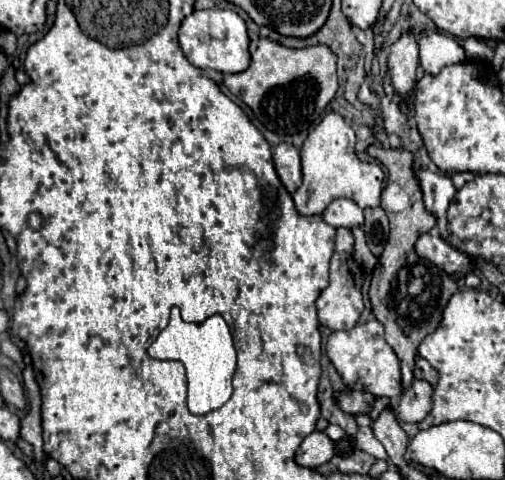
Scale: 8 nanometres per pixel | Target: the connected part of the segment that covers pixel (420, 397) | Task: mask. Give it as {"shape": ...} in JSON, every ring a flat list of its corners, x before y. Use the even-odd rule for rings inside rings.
{"shape":[[415,380,399,400,399,418,403,422,421,422,431,410,433,386,425,380]]}

